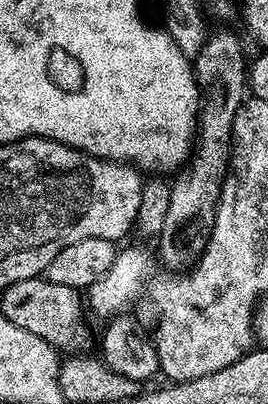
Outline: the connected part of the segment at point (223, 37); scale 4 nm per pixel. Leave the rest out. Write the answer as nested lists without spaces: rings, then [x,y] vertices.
[[[216,31],[213,35],[211,32],[194,56],[194,74],[202,96],[194,146],[190,158],[175,176],[177,179],[171,180],[170,209],[166,212],[166,225],[158,236],[158,259],[168,269],[184,269],[199,259],[206,242],[205,227],[216,216],[220,190],[228,173],[234,117],[246,98],[246,59],[244,63],[239,37],[232,31]]]

